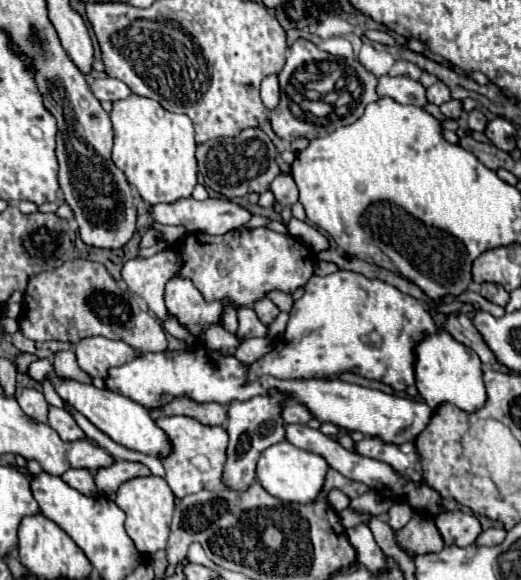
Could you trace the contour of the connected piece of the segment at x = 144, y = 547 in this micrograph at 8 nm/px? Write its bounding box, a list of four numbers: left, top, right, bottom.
[116,476,174,554]

